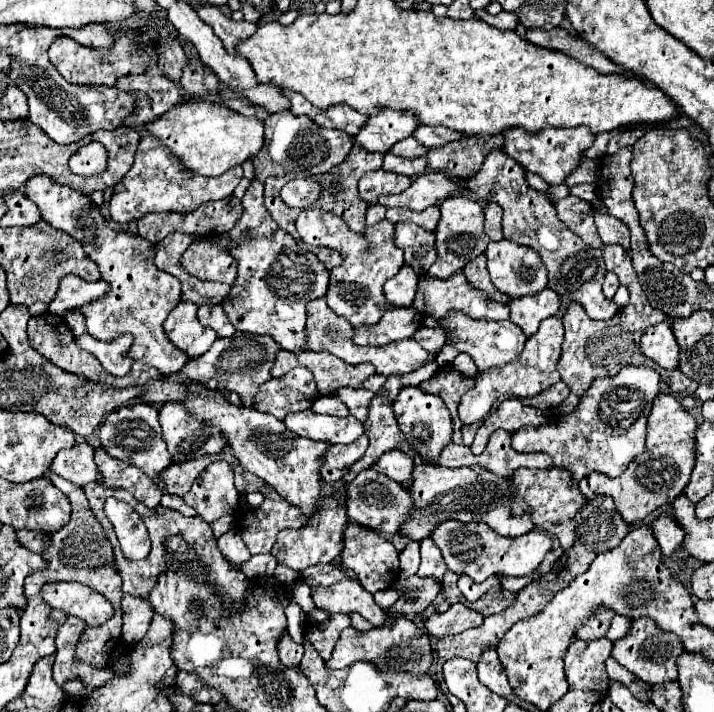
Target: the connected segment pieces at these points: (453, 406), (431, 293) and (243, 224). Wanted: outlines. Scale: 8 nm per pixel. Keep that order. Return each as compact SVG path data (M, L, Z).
M443 366L435 372L435 376L423 384L419 384L425 392L431 392L435 396L441 396L443 402L447 404L451 418L453 418L453 442L461 444L461 426L463 422L457 416L457 406L459 406L459 398L473 388L473 380L465 380L459 372L453 370L453 366Z
M459 270L455 272L455 276L449 276L447 280L437 280L433 276L423 276L419 278L419 286L417 286L417 296L413 300L413 308L419 310L421 314L429 314L435 318L443 318L447 312L451 310L461 310L471 318L477 320L507 320L509 318L509 306L505 304L495 304L493 300L489 300L489 296L477 288L473 288L465 274Z
M253 180L251 186L247 188L243 200L243 214L235 222L235 226L229 230L229 236L247 236L243 244L229 248L231 256L237 258L239 262L239 276L235 286L231 288L229 296L223 300L225 314L231 318L231 324L241 330L241 332L251 332L251 334L267 334L273 336L273 340L289 352L301 352L305 346L305 304L321 298L327 292L329 284L329 272L327 268L317 260L317 256L309 250L303 250L297 240L283 232L267 212L263 204L263 182Z

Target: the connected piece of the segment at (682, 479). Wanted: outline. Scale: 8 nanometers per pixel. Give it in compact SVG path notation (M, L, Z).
M659 394L653 400L653 410L647 424L647 444L645 450L631 460L627 470L617 478L607 478L599 472L591 472L587 482L593 492L611 496L615 508L627 524L645 520L653 510L671 504L679 498L689 484L693 466L695 466L695 430L697 418L687 412L681 402L671 394Z

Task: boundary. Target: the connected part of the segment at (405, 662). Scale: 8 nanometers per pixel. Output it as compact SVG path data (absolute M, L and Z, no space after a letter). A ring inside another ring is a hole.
M397 618L391 626L373 628L367 632L359 632L355 628L345 628L333 648L331 660L327 660L325 664L327 664L327 668L339 670L339 668L347 668L349 664L355 664L359 660L371 662L383 672L411 672L411 674L427 672L433 664L429 634L425 630L421 630L409 618Z

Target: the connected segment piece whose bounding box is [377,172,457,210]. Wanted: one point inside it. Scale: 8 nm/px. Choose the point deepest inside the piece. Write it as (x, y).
(431, 188)

